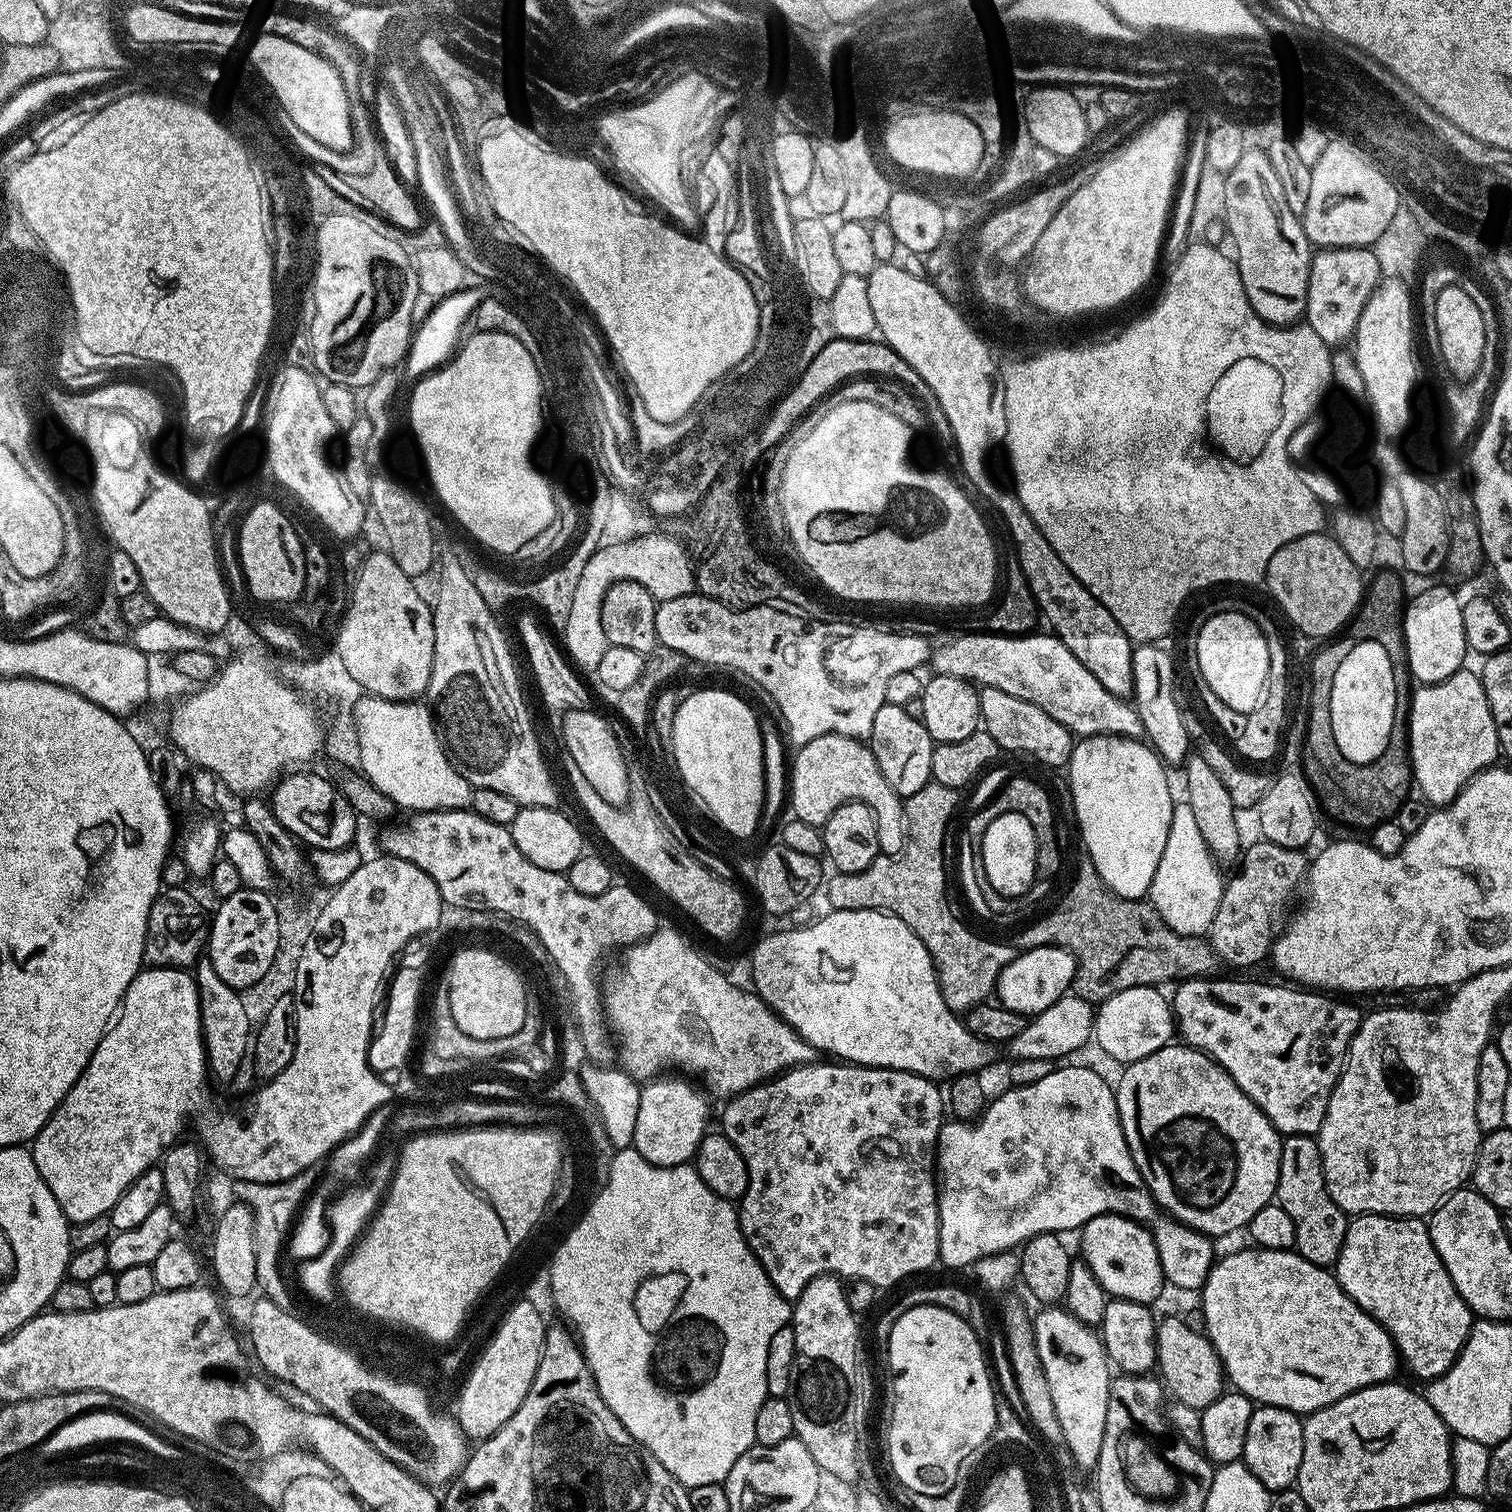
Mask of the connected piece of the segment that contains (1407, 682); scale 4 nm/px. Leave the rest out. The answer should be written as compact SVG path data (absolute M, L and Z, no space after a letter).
M1332 638L1327 641L1328 644L1325 646L1317 647L1316 651L1310 656L1307 661L1308 664L1308 725L1304 728L1304 768L1302 767L1302 775L1305 776L1312 784L1312 788L1316 791L1316 799L1318 801L1319 807L1324 808L1333 816L1336 820L1341 820L1344 824L1349 824L1352 828L1365 828L1365 830L1371 830L1376 827L1377 824L1386 822L1387 820L1393 819L1397 810L1402 806L1404 800L1409 799L1410 793L1408 791L1413 791L1414 781L1412 779L1412 754L1408 747L1408 715L1412 709L1412 693L1414 691L1414 681L1412 678L1412 671L1408 665L1408 656L1400 656L1400 673L1396 676L1396 721L1392 727L1392 737L1390 742L1386 746L1386 750L1381 754L1380 759L1375 760L1372 764L1352 764L1347 758L1342 754L1342 750L1338 750L1338 742L1334 742L1334 726L1330 726L1330 690L1334 686L1334 674L1338 671L1338 666L1342 666L1342 658L1346 651L1346 644L1342 641L1336 640L1340 638Z

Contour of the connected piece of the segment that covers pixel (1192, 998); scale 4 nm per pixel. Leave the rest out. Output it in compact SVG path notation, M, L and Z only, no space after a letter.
M1197 978L1175 985L1176 993L1171 993L1170 1003L1179 1039L1217 1060L1264 1111L1266 1118L1270 1118L1277 1132L1284 1136L1319 1133L1330 1094L1348 1059L1348 1047L1360 1029L1362 1012L1352 1004L1343 1004L1340 1001L1343 999L1333 998L1320 990L1301 990L1296 986L1283 988L1280 984L1259 984L1256 980L1216 979Z

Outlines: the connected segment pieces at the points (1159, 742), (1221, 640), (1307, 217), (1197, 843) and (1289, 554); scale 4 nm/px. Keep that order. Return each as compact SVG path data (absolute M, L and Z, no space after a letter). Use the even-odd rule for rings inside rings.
M1140 642L1132 649L1134 682L1132 683L1131 703L1138 718L1142 718L1144 736L1153 752L1165 765L1183 765L1184 759L1193 747L1194 740L1188 737L1190 724L1184 720L1185 709L1175 701L1176 668L1172 665L1172 656L1156 642Z
M1220 613L1200 626L1196 633L1196 664L1204 679L1203 687L1214 690L1226 706L1239 712L1252 712L1264 696L1270 670L1267 642L1260 627L1242 613Z
M1333 139L1326 148L1326 154L1311 165L1310 199L1302 217L1308 243L1322 248L1366 248L1375 245L1375 240L1384 231L1393 227L1396 211L1402 204L1400 192L1388 181L1388 176L1380 168L1375 168L1358 149L1355 143Z
M1180 802L1173 807L1170 834L1166 838L1166 850L1162 850L1162 858L1158 862L1158 870L1154 870L1152 884L1148 888L1147 899L1156 907L1158 914L1180 936L1204 936L1211 929L1214 914L1218 914L1218 902L1222 902L1225 877L1220 877L1221 865L1203 841L1202 831L1198 830L1197 819L1194 818L1191 806Z
M1318 531L1282 546L1270 558L1266 573L1266 585L1281 610L1297 624L1299 631L1317 638L1339 633L1336 631L1353 619L1366 591L1365 581L1360 581L1361 569L1350 560L1346 548L1331 535L1324 535Z

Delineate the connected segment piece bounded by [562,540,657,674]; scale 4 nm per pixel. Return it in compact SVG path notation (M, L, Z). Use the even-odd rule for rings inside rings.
M640 540L640 543L635 545L608 548L607 551L597 548L590 562L582 566L582 579L574 590L570 618L566 618L566 626L562 630L563 651L577 669L585 668L588 674L595 673L598 662L602 662L602 654L606 654L610 646L606 638L606 630L602 630L602 602L606 598L606 590L611 584L617 584L620 580L634 580L648 575L650 571L648 568L657 565L656 558L652 555L654 551L656 551L655 547L648 540Z

